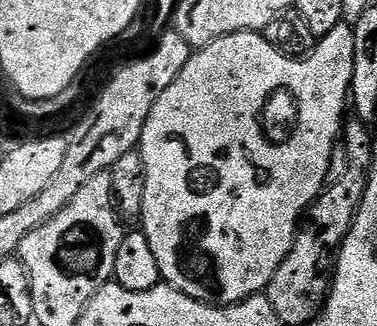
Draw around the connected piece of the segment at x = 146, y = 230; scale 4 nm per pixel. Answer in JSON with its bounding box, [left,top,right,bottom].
[141,22,355,305]

